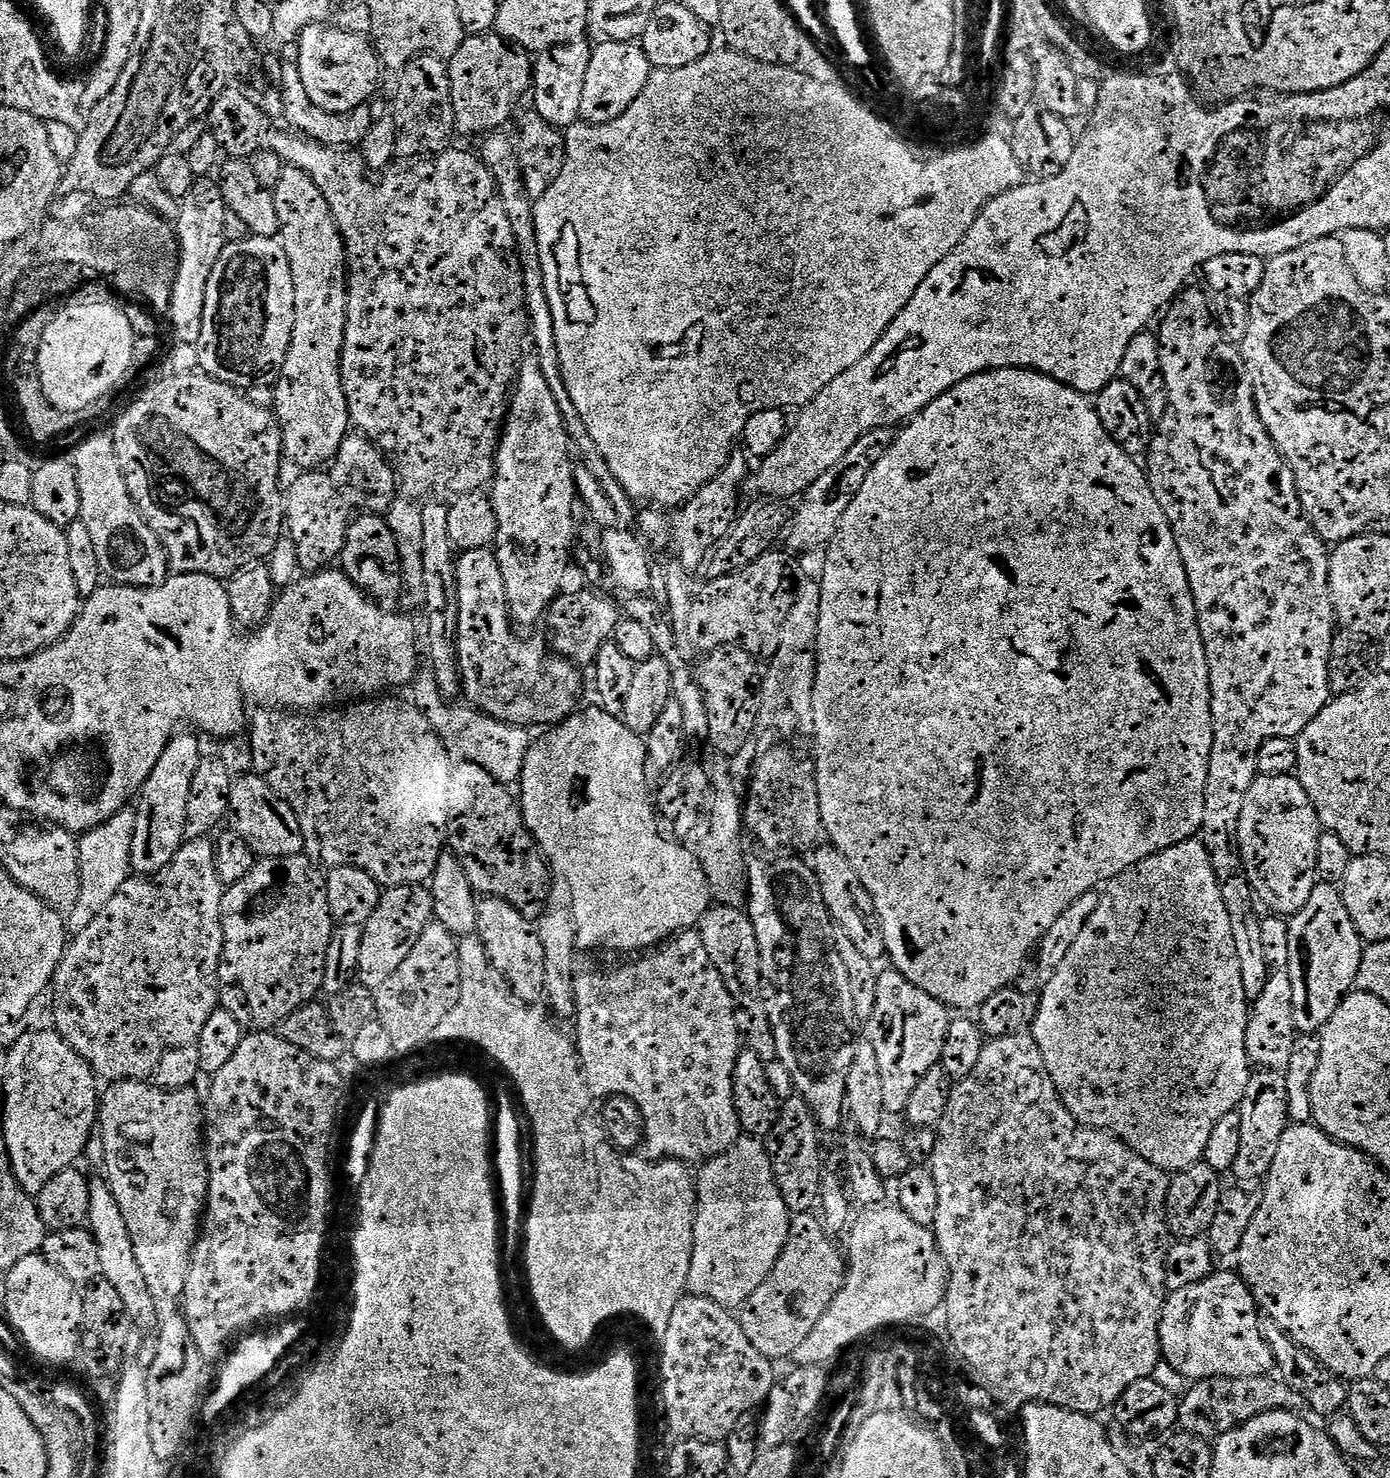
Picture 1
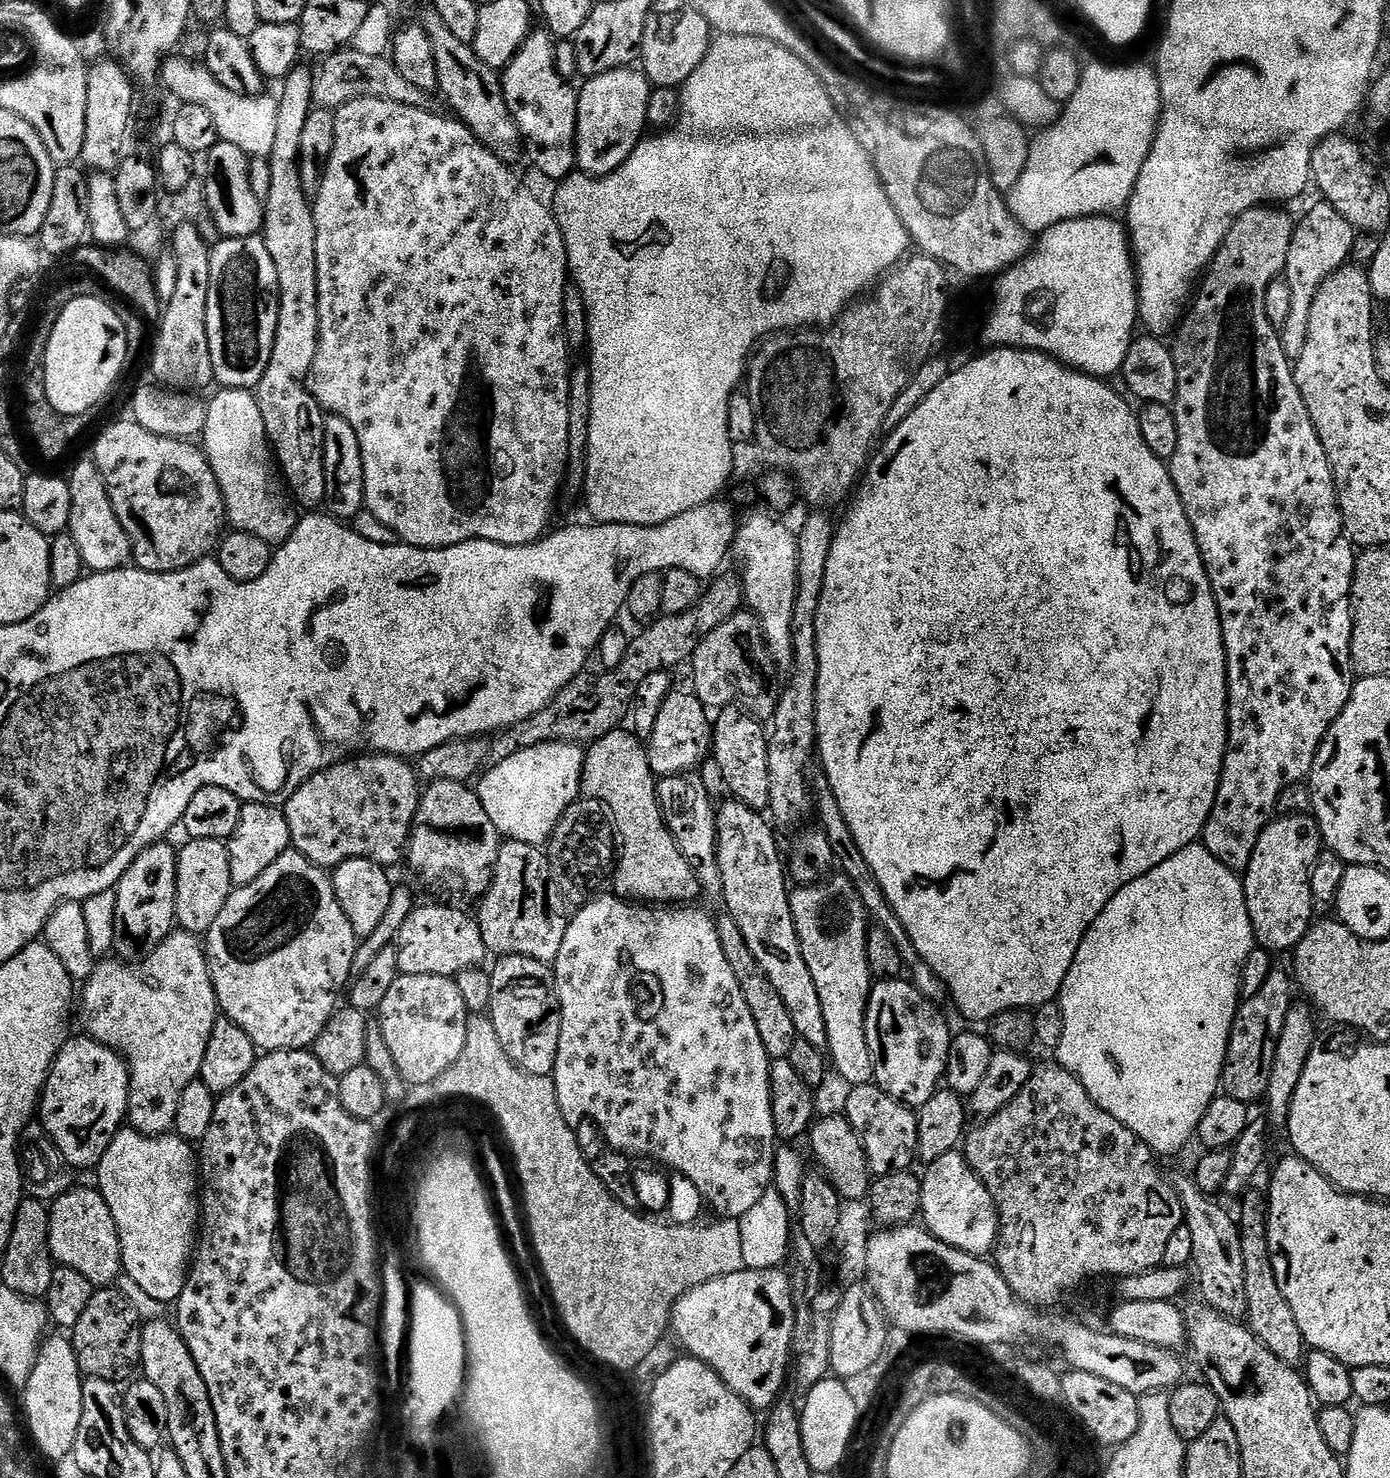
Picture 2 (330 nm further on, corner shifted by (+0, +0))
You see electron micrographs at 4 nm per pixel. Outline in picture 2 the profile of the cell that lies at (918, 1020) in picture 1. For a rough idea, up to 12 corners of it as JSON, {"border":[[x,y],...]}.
{"border":[[880,978],[864,1001],[872,1080],[919,1106],[953,1033],[915,984]]}

